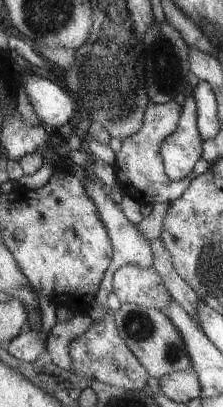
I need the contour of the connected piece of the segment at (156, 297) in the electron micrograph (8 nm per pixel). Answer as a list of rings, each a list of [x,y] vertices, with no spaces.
[[[124,264],[114,273],[112,291],[121,304],[133,303],[164,312],[172,295],[165,287],[155,268],[143,269],[139,265]]]

